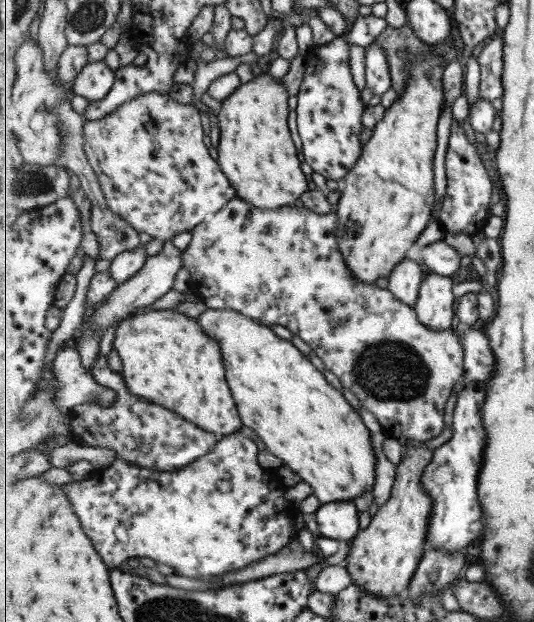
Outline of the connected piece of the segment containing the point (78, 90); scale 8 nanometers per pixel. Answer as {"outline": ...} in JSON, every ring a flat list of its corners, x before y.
{"outline":[[105,60,95,63,89,62,71,83,69,90,70,93,80,95,89,102,100,102,101,100,105,100,109,95,111,88,114,87,115,80,116,70,111,69]]}

